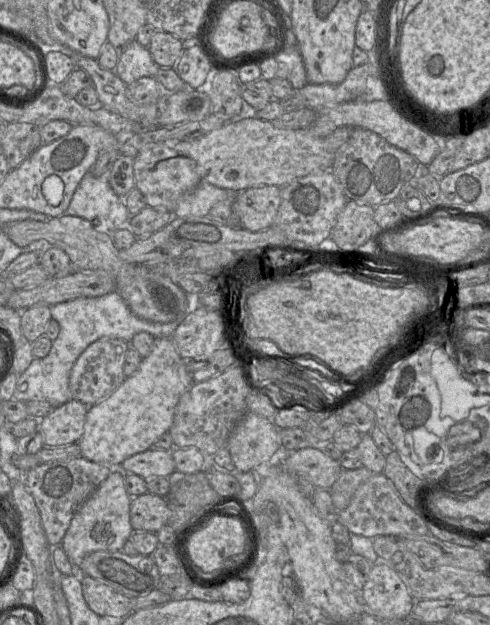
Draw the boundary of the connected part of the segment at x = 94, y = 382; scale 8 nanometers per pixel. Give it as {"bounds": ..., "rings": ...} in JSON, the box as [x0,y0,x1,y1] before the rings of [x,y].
{"bounds":[69,339,130,405],"rings":[[[101,339],[90,344],[78,357],[69,377],[71,398],[94,405],[113,393],[125,380],[123,366],[130,343],[122,339]]]}

